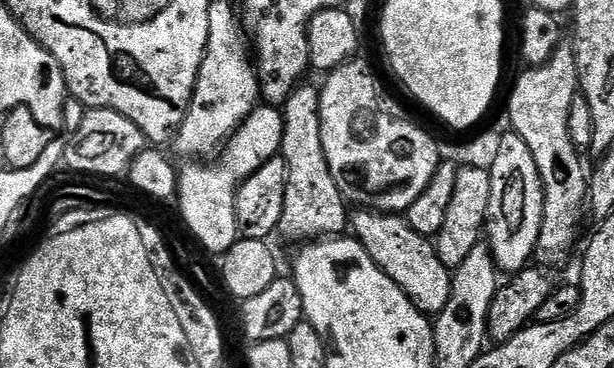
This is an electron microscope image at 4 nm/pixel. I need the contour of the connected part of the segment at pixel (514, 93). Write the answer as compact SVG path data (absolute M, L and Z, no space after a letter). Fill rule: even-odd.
M570 59L558 60L527 68L527 73L519 75L510 93L509 128L528 143L528 151L532 151L532 159L536 159L542 180L544 215L536 253L546 261L560 260L573 247L578 237L578 220L588 201L588 173L582 170L579 150L575 149L568 135L572 99L580 89L578 66Z

